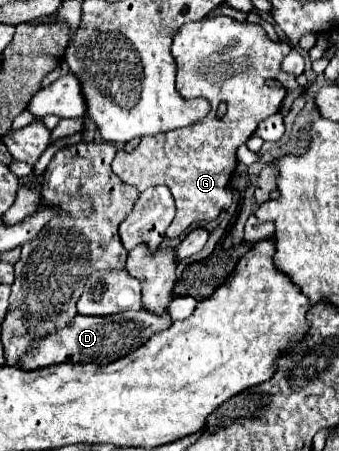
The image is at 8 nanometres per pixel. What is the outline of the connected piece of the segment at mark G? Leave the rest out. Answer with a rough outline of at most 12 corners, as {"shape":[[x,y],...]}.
{"shape":[[229,16],[183,24],[179,94],[191,128],[119,150],[139,192],[165,184],[167,238],[231,206],[237,148],[297,88],[291,52]]}

